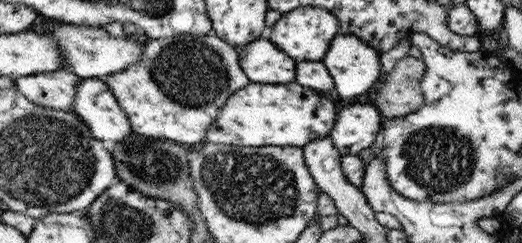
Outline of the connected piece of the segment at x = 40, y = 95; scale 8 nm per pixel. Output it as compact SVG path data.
M59 69L16 79L17 88L37 104L59 110L73 110L83 79L72 70Z

